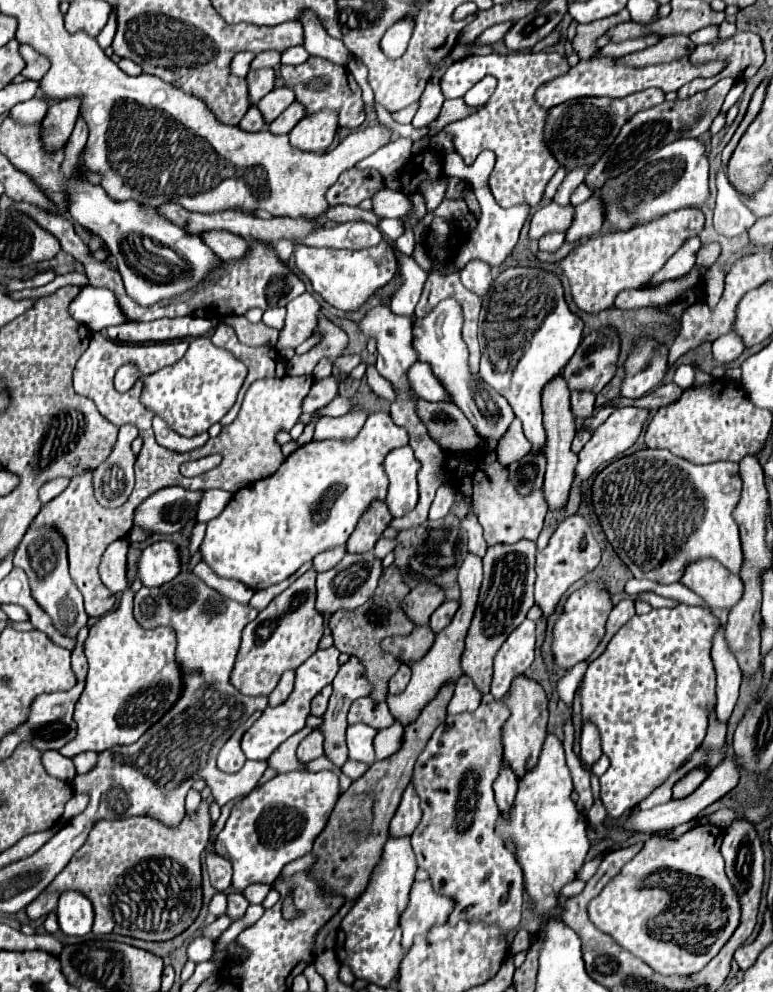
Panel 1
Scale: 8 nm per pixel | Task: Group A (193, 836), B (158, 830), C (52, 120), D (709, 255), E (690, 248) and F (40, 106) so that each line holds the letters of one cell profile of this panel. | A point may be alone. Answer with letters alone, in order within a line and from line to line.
A B
C
D
E
F

